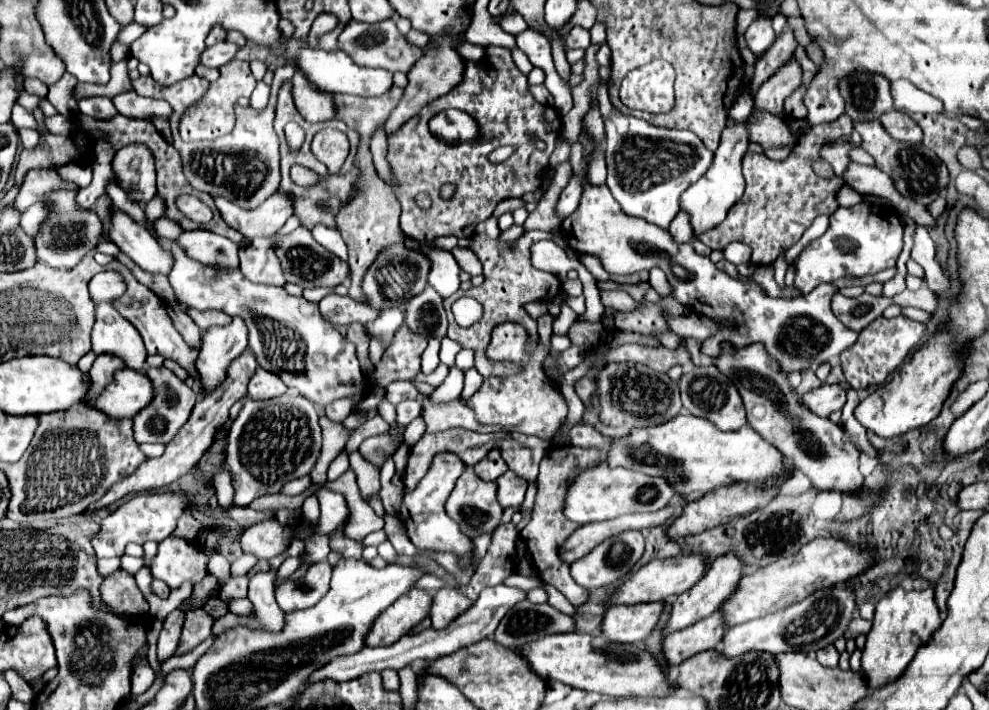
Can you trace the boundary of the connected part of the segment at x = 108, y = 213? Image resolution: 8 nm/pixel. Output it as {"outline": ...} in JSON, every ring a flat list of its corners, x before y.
{"outline":[[104,193,104,195,100,195,100,197,96,199,94,211,96,211,98,219,100,219,100,221,102,221,102,225,104,225,104,233,102,233,102,237,108,241,108,239,110,239,108,229,110,229,110,217,112,217,112,201,110,201,110,197,108,197,106,193]]}

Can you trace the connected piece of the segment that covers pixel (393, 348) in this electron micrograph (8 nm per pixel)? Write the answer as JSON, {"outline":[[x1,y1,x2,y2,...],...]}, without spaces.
{"outline":[[406,323,400,325,386,347,372,383,388,387,396,379,414,379,420,373,420,355,428,345,428,337,414,333]]}

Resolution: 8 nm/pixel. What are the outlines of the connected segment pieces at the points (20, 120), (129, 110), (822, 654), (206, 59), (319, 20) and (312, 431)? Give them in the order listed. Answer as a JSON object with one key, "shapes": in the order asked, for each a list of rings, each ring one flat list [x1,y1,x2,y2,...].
{"shapes":[[[18,101,14,103,14,107,12,107,12,123,18,127,32,127,32,129,36,129,36,121,34,121,34,117,32,117,32,113,30,111,26,111]],[[136,91,120,93,112,99,112,103,114,103,114,107,120,115,130,117,130,119,148,119,148,121,152,121,154,117,168,117,172,113,172,107,166,101,140,97]],[[826,645,826,647,822,647,822,649,816,651,816,659,818,659,824,667,838,667,840,653,836,651,834,645]],[[220,41,212,47,208,47,204,53,202,53,202,63,208,65,208,67,220,67,224,63,228,63,230,59,234,59,234,55,238,53,238,45,236,43,228,43,228,41]],[[320,13,320,17,316,17,316,21,314,21,314,25,312,25,312,29,310,29,308,37,306,37,308,47,310,47,310,49,318,49,318,39,320,39,320,35,330,33,336,25,338,25,336,17,332,17,330,13]],[[294,393,280,395,272,401,244,399,240,415,234,419,228,433,226,461,234,483,234,503,250,505,250,501,280,493,282,487,298,477,304,477,316,465,322,445,322,429,318,425,316,407]]]}

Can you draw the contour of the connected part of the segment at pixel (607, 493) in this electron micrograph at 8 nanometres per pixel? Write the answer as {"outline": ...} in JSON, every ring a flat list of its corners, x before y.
{"outline":[[600,461,598,465,580,471,570,481,564,497,564,515,578,525,584,525,592,521,614,519,618,515,628,515,628,513,650,513,666,507,672,495,674,489,668,485,668,481,660,477,650,477,646,473,624,467,612,469,606,461]]}

